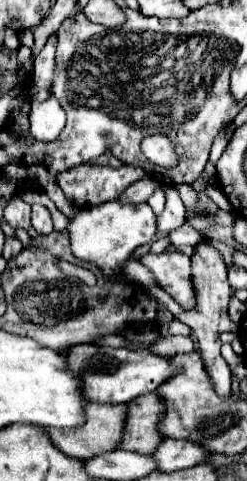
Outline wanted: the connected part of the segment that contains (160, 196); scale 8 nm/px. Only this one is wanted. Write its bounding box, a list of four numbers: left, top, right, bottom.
[147,185,165,215]

